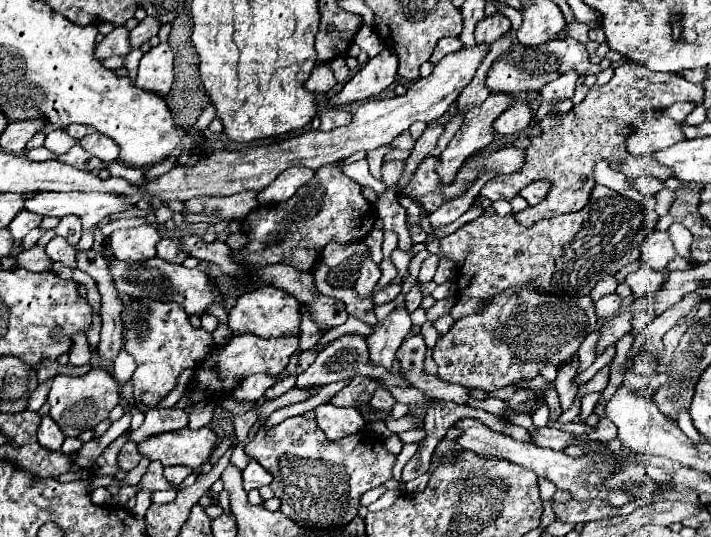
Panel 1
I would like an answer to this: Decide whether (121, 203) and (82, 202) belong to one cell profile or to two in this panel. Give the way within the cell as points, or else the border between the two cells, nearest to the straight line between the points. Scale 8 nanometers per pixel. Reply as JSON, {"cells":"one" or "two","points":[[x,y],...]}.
{"cells":"one","points":[[101,201]]}

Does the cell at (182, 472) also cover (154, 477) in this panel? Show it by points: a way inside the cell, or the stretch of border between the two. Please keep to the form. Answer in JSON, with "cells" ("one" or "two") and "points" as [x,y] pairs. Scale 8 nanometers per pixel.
{"cells":"two","points":[[165,468],[165,480],[168,480],[169,484],[176,486]]}

